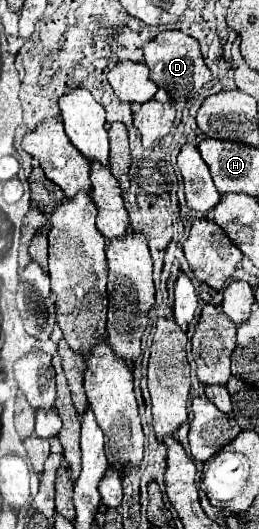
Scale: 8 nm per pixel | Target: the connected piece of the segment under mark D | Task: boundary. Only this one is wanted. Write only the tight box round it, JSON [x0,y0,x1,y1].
[145,31,211,101]

